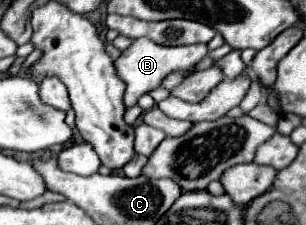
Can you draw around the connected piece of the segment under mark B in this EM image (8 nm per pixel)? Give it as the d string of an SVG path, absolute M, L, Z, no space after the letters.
M137 38L133 44L113 62L117 76L125 82L125 96L123 102L127 108L131 108L143 94L149 94L151 90L159 88L163 80L173 72L187 72L187 76L193 74L193 68L199 64L199 60L207 54L207 44L191 44L191 46L159 46L147 38Z

